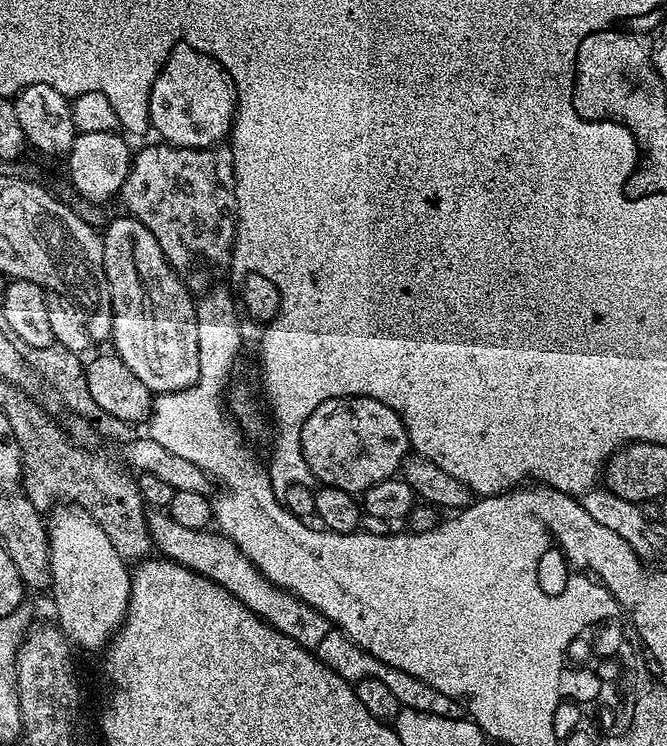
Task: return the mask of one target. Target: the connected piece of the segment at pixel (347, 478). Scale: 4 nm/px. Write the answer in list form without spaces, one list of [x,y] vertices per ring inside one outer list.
[[[365,396],[330,398],[300,428],[298,452],[321,485],[362,494],[368,487],[395,477],[409,455],[404,423],[390,406]]]

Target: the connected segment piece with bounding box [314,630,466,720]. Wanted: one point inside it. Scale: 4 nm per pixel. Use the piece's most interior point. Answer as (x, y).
(336, 651)

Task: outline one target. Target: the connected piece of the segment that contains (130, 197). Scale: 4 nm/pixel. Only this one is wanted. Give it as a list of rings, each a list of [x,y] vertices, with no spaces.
[[[155,142],[144,152],[144,176],[130,174],[126,178],[123,186],[118,193],[118,200],[124,203],[123,211],[134,217],[158,242],[162,254],[168,259],[168,265],[176,271],[180,281],[188,287],[193,294],[203,294],[221,279],[220,276],[227,270],[228,264],[232,260],[232,246],[236,243],[236,171],[234,170],[234,158],[232,157],[231,147],[217,146],[215,148],[175,148],[173,144]]]

